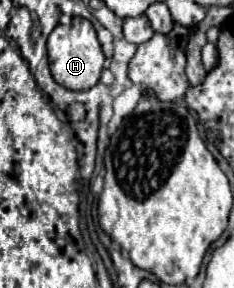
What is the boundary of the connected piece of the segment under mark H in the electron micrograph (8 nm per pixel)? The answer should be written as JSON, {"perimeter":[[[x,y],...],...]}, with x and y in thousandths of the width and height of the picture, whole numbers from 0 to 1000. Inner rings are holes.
{"perimeter":[[[312,63],[295,90],[244,90],[201,139],[201,181],[209,181],[209,236],[244,292],[295,306],[295,313],[380,313],[406,299],[440,250],[449,194],[432,181],[432,153],[415,139],[415,111],[380,69]]]}

